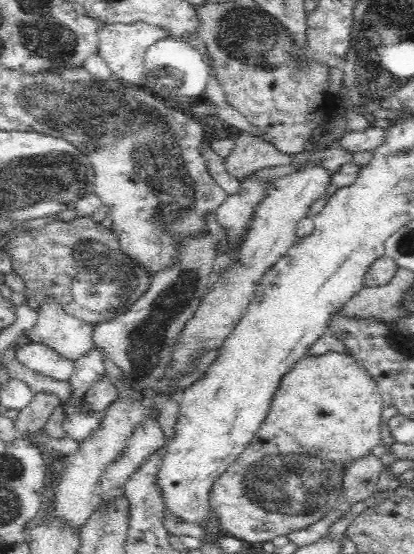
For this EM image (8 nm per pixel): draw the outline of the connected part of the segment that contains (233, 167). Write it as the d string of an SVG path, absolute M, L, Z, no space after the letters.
M239 130L233 150L225 157L224 165L231 178L241 180L259 169L289 166L295 155L283 155L269 142Z

